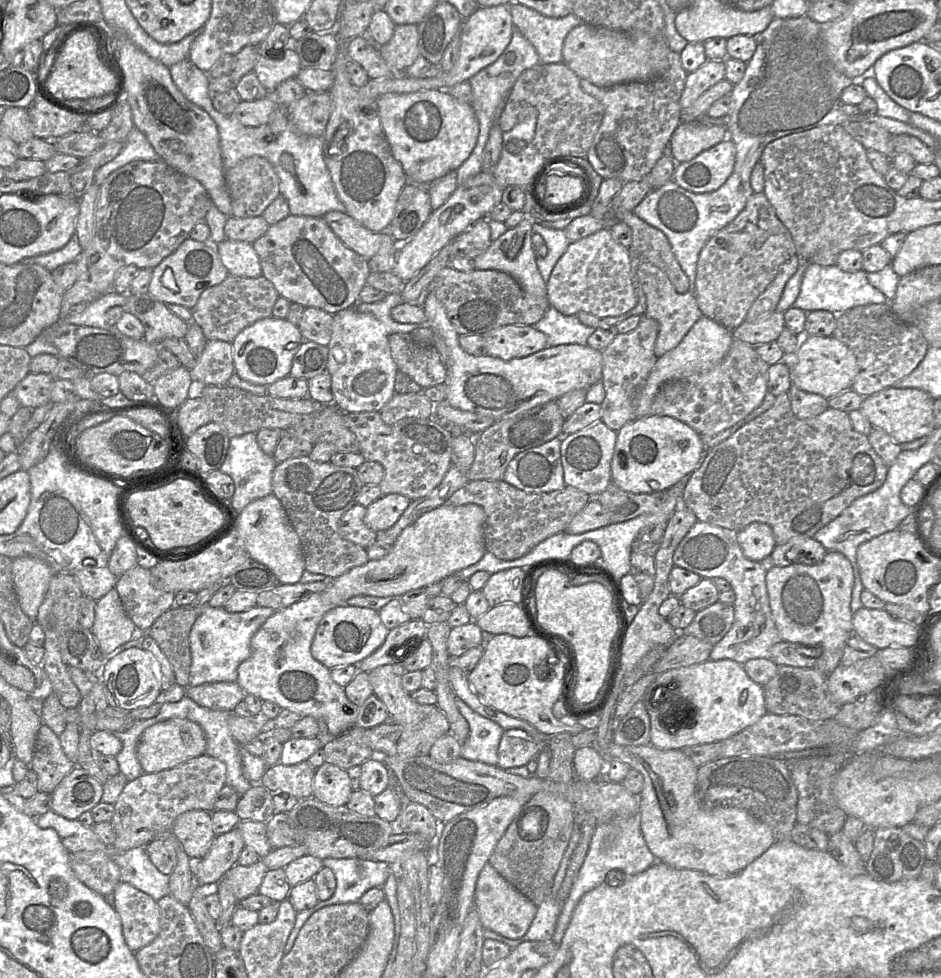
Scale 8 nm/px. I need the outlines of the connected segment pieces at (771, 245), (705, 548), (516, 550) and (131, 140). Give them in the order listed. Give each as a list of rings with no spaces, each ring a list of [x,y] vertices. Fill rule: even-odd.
[[[764,192],[753,193],[747,200],[747,203],[743,210],[725,227],[716,232],[709,240],[706,242],[702,250],[700,251],[698,261],[697,261],[697,271],[696,271],[696,281],[695,281],[695,292],[694,296],[697,301],[697,305],[703,316],[708,317],[718,324],[724,326],[729,330],[734,330],[737,328],[744,320],[748,313],[749,308],[755,299],[770,285],[775,276],[778,273],[780,266],[787,261],[792,256],[796,255],[796,247],[793,242],[792,236],[789,230],[783,225],[776,215],[774,207],[771,205]],[[760,210],[764,210],[767,213],[766,218],[761,218],[759,216]]]
[[[697,521],[677,546],[672,560],[675,566],[690,570],[702,578],[722,577],[730,582],[736,595],[734,621],[723,639],[713,646],[710,659],[730,659],[744,665],[751,659],[770,659],[770,648],[783,640],[771,613],[766,586],[767,571],[761,562],[744,556],[737,540],[738,532]]]
[[[477,480],[469,481],[457,490],[445,504],[476,504],[482,507],[485,513],[486,551],[502,560],[514,560],[527,554],[546,538],[564,532],[590,498],[587,493],[569,486],[547,493],[527,493],[503,480]]]
[[[134,127],[127,136],[124,147],[110,162],[96,170],[94,183],[100,186],[105,179],[115,170],[133,161],[159,161],[157,154],[144,133]]]

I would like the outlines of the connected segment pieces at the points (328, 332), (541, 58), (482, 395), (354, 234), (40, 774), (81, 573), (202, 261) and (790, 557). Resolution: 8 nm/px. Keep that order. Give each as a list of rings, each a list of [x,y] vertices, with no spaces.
[[[315,307],[305,308],[298,324],[304,341],[327,346],[332,336],[333,315]]]
[[[516,1],[510,4],[510,12],[514,25],[510,43],[494,63],[469,79],[473,91],[472,107],[479,122],[479,135],[472,153],[456,171],[458,185],[482,171],[483,154],[490,129],[502,114],[510,92],[521,73],[540,63],[562,63],[562,49],[567,34],[583,22],[573,13],[564,17],[545,16]]]
[[[432,288],[423,305],[426,324],[438,333],[449,350],[446,363],[446,402],[453,408],[492,418],[495,422],[512,418],[524,411],[557,400],[577,389],[589,389],[602,382],[602,354],[588,345],[546,347],[524,358],[508,361],[484,355],[473,356],[459,344],[459,334],[450,322],[443,304]]]
[[[330,211],[323,216],[337,237],[351,250],[370,260],[379,251],[385,232],[373,232],[346,212]]]
[[[43,723],[37,734],[34,755],[29,766],[37,774],[38,791],[51,794],[75,767],[75,763],[63,752],[59,736]]]
[[[83,565],[73,572],[79,582],[83,595],[98,601],[112,588],[115,588],[118,577],[108,566]]]
[[[188,237],[152,269],[149,294],[165,304],[178,304],[192,309],[207,288],[220,284],[229,275],[216,252],[216,245],[211,241],[203,243]]]
[[[793,538],[783,545],[775,546],[771,557],[775,566],[784,567],[791,564],[812,565],[820,563],[827,550],[812,538]]]

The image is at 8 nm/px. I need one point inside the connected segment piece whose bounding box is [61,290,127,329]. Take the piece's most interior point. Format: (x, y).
(94, 315)

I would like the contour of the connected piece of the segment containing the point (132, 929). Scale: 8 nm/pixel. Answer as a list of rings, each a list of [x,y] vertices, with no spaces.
[[[119,882],[114,891],[114,910],[118,913],[125,942],[133,952],[150,944],[160,932],[160,909],[148,894]]]

